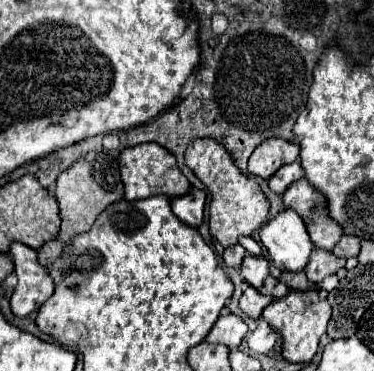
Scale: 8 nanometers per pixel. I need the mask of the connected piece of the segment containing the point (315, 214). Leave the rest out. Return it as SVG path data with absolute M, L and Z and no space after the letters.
M301 178L287 188L287 192L283 194L283 204L303 218L315 248L333 250L335 244L341 240L341 226L337 226L337 222L329 218L325 198L317 190L313 190L307 178Z

